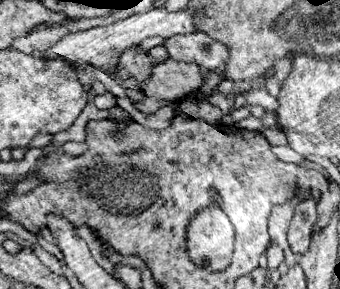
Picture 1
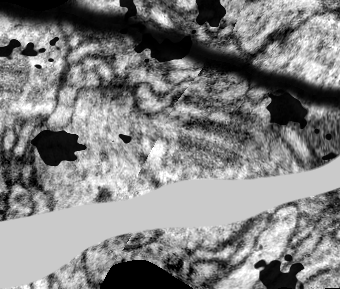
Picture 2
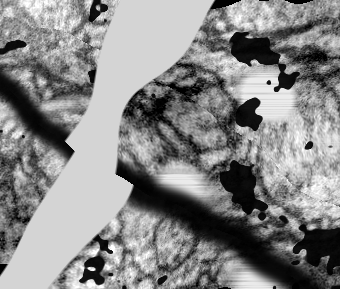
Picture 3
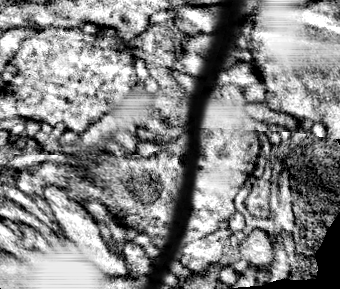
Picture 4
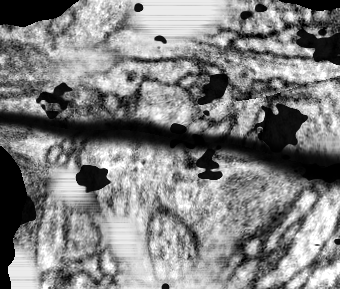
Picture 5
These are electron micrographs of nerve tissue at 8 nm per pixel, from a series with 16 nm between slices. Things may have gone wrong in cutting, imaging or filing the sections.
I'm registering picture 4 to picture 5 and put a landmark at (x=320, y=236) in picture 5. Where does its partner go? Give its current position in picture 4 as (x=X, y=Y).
(x=76, y=235)

